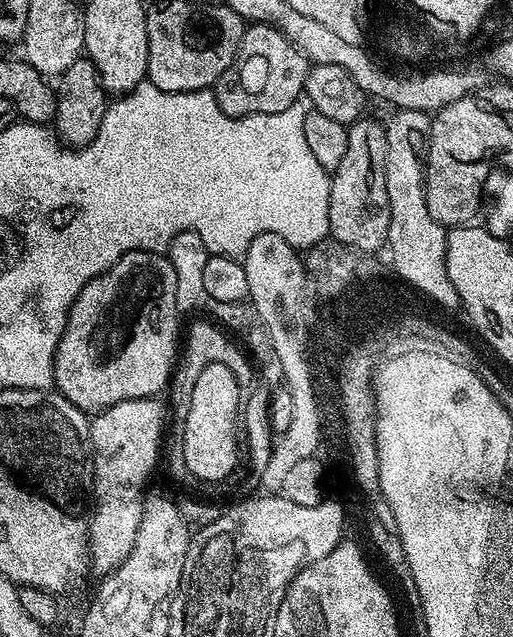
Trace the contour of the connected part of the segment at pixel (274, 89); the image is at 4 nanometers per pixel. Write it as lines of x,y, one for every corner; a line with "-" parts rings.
274,24
244,27
241,46
225,74
213,85
217,106
226,116
277,114
304,95
309,61
275,28

